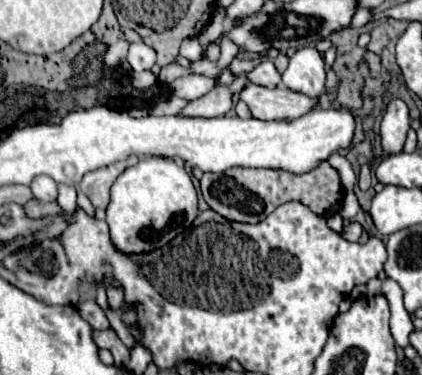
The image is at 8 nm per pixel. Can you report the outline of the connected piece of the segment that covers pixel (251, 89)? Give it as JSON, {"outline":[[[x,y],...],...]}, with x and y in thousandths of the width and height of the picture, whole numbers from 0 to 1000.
{"outline":[[[588,224],[569,261],[588,277],[592,304],[616,320],[711,315],[711,304],[725,304],[754,272],[754,261],[730,261],[682,235],[626,235],[607,224]]]}

